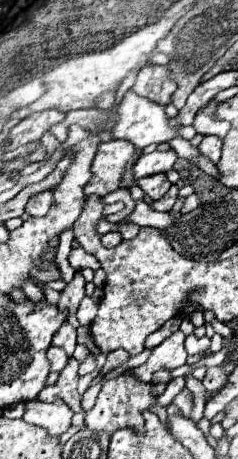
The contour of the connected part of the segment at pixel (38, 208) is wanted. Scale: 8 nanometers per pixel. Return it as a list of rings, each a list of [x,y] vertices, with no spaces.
[[[43,191],[39,195],[33,195],[25,207],[25,211],[33,217],[45,217],[49,213],[53,205],[53,193],[51,191]]]

